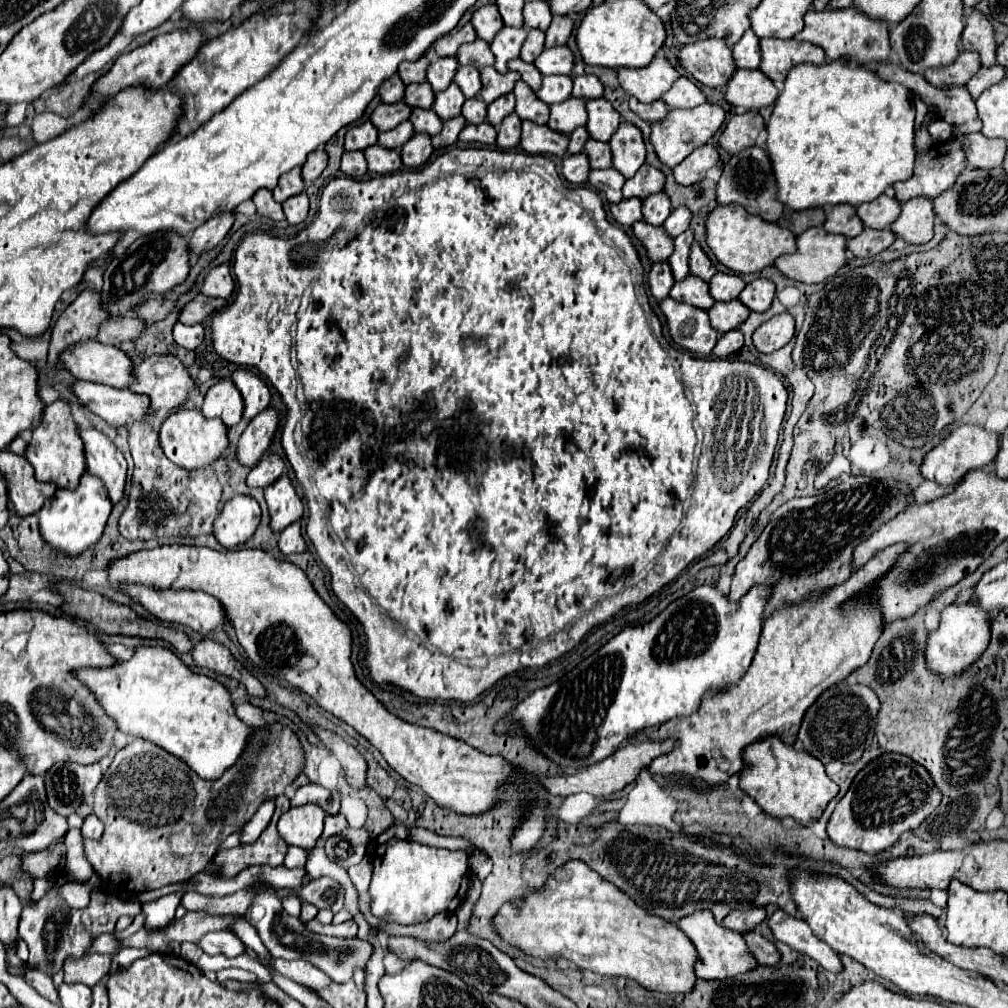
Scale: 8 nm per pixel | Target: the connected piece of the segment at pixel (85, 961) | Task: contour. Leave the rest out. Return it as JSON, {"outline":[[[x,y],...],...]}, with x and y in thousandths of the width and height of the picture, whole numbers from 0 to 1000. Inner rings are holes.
{"outline":[[[90,946],[82,950],[66,950],[63,956],[63,974],[80,974],[88,980],[92,980],[110,958],[110,948],[106,946]]]}

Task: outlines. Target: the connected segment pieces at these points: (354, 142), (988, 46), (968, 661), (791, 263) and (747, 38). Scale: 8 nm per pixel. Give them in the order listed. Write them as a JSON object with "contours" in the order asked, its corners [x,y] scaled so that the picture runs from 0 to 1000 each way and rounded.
{"contours":[[[[362,121],[354,127],[346,127],[342,133],[342,149],[362,149],[366,145],[374,143],[374,127],[368,125],[368,121]]],[[[965,10],[957,20],[957,30],[953,34],[953,46],[955,50],[971,52],[973,65],[985,65],[987,63],[987,38],[985,38],[985,26],[979,16]]],[[[959,595],[953,599],[943,599],[934,607],[934,621],[930,627],[924,627],[920,633],[918,653],[926,669],[947,671],[959,665],[979,643],[983,635],[983,609],[973,603],[969,595]]],[[[809,224],[799,228],[797,232],[791,234],[791,250],[773,254],[769,258],[769,266],[783,278],[795,280],[795,282],[813,282],[818,280],[820,276],[828,274],[830,268],[838,262],[840,258],[840,248],[838,248],[840,238],[830,234],[830,232],[818,232],[816,224]]],[[[741,30],[737,38],[727,46],[727,60],[731,67],[751,67],[755,62],[755,52],[751,50],[753,40],[747,30]]]]}

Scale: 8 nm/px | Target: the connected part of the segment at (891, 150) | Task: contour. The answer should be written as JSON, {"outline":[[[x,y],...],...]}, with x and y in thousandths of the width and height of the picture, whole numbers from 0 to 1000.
{"outline":[[[820,62],[816,65],[791,63],[783,69],[761,123],[761,155],[771,181],[771,198],[785,208],[816,206],[828,202],[852,204],[872,196],[880,185],[902,179],[908,161],[908,103],[894,83],[874,81],[860,65]]]}

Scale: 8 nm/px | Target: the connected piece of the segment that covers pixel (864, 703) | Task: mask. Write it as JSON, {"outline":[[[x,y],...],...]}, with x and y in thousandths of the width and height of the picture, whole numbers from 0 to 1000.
{"outline":[[[832,677],[824,681],[822,685],[818,685],[799,706],[793,728],[791,728],[791,742],[811,752],[809,748],[809,736],[811,736],[813,754],[816,758],[824,754],[832,754],[836,758],[850,756],[868,730],[872,702],[874,702],[872,692],[862,681]]]}

